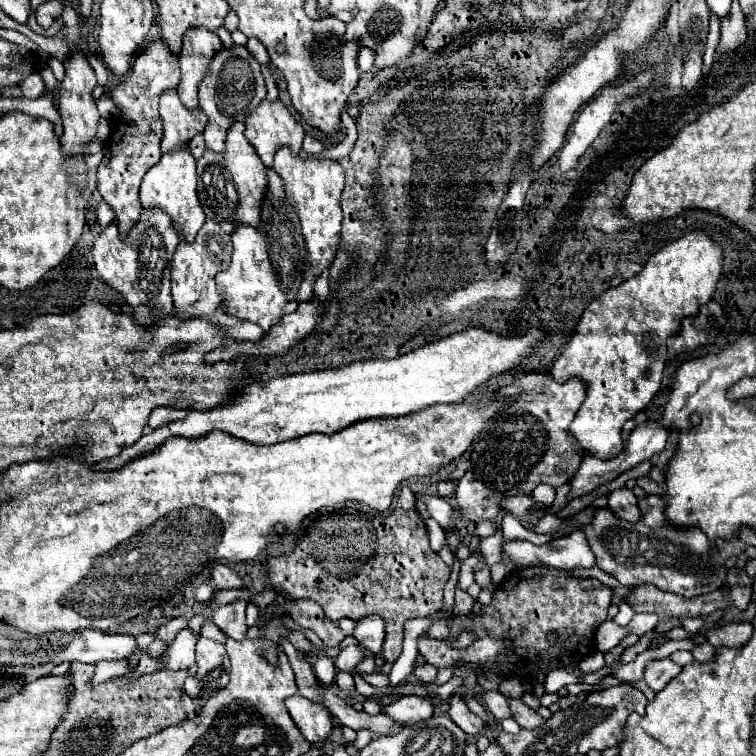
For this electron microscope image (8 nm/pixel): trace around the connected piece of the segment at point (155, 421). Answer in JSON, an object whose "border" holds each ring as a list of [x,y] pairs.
{"border":[[[156,407],[148,419],[148,425],[152,429],[164,425],[164,423],[170,423],[170,421],[178,421],[186,415],[188,411],[180,411],[180,409],[170,409],[170,407]]]}

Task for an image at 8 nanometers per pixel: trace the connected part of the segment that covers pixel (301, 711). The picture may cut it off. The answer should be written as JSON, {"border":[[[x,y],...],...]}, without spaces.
{"border":[[[294,695],[286,699],[286,709],[310,743],[326,741],[326,737],[332,733],[332,717],[324,705],[304,699],[302,695]]]}

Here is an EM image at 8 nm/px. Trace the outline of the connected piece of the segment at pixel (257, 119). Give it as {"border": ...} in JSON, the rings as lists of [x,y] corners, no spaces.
{"border":[[[262,101],[256,111],[248,115],[244,135],[254,145],[264,165],[272,167],[272,159],[280,147],[286,145],[292,153],[300,151],[304,129],[282,101]]]}

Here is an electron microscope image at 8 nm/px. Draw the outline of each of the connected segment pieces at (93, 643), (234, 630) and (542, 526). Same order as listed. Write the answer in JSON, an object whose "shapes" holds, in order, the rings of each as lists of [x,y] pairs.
{"shapes":[[[[84,629],[74,635],[68,647],[52,653],[52,661],[84,661],[98,663],[104,659],[130,659],[138,649],[132,635],[120,633],[102,633],[96,629]]],[[[236,599],[228,605],[222,605],[214,613],[214,623],[226,633],[226,637],[242,641],[246,637],[248,625],[246,625],[246,601]]],[[[546,513],[544,519],[540,519],[536,527],[530,525],[530,529],[534,529],[536,533],[552,533],[552,531],[560,529],[560,523],[562,523],[562,519],[556,519],[554,513]]]]}

